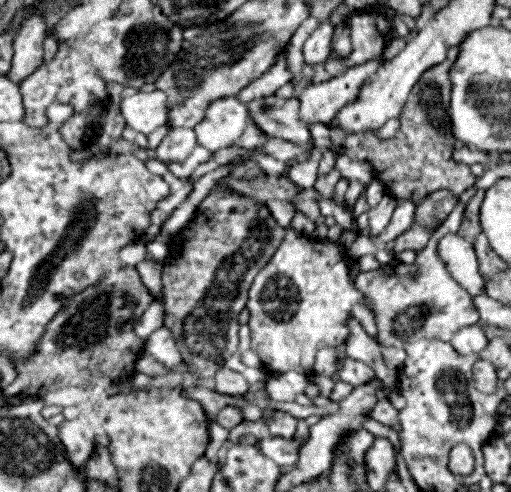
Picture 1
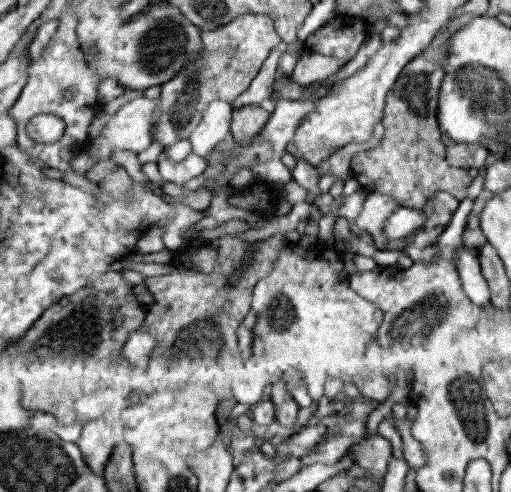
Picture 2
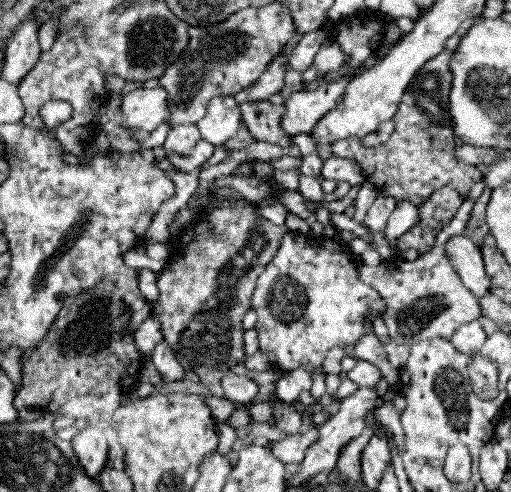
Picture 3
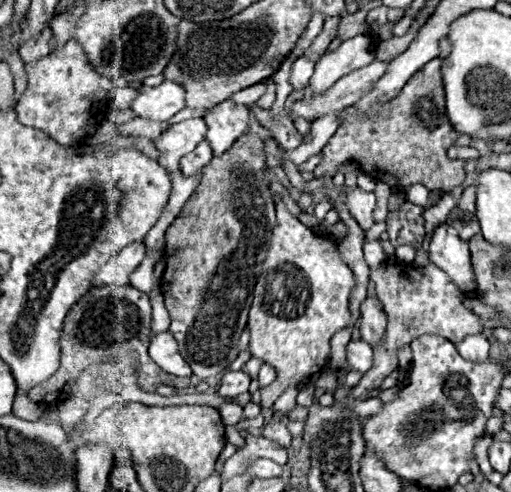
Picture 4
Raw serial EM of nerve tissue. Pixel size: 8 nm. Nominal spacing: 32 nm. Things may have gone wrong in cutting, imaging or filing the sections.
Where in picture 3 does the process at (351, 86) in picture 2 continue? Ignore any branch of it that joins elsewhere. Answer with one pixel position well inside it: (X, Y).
(372, 98)

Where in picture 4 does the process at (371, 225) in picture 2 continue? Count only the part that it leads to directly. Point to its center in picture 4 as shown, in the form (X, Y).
(358, 203)

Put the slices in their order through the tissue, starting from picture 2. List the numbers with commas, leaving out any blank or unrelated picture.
2, 3, 1, 4

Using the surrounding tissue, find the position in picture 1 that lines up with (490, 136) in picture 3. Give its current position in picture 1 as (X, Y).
(487, 140)

